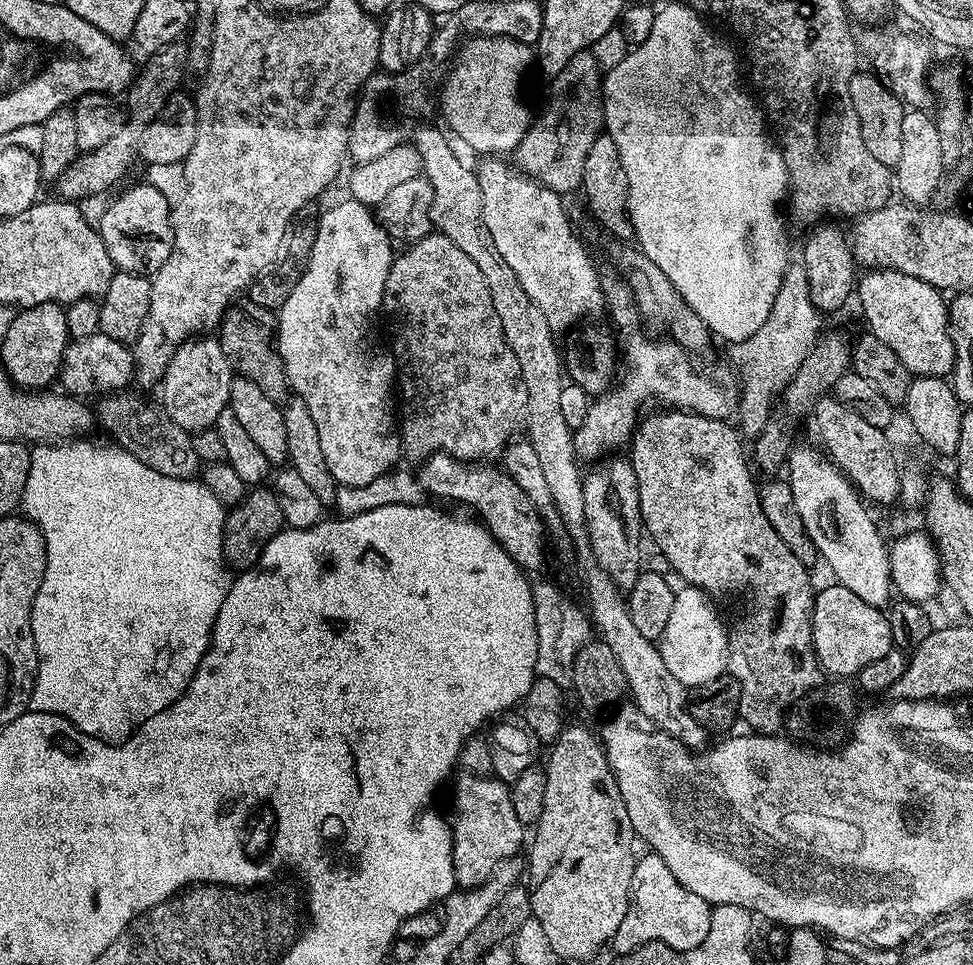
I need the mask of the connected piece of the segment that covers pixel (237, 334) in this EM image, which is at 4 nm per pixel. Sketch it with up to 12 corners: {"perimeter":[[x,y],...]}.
{"perimeter":[[247,298],[224,311],[218,339],[266,398],[289,399],[276,316]]}

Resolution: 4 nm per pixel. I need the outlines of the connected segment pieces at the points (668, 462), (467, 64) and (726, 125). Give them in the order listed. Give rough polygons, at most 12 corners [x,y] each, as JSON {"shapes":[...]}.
{"shapes":[[[731,423],[632,434],[640,518],[688,586],[748,584],[741,721],[821,687],[809,565],[770,526]],[[473,35],[438,96],[462,143],[515,153],[529,45]],[[682,2],[606,72],[635,247],[713,337],[790,263],[783,151]]]}

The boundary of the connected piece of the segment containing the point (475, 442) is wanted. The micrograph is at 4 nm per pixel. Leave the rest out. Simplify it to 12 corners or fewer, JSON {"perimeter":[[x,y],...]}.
{"perimeter":[[430,234],[395,257],[405,457],[492,462],[525,427],[482,270]]}

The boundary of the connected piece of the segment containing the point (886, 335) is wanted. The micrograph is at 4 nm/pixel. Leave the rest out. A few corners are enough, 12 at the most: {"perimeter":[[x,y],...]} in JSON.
{"perimeter":[[889,268],[859,277],[867,331],[913,377],[956,364],[941,289]]}

